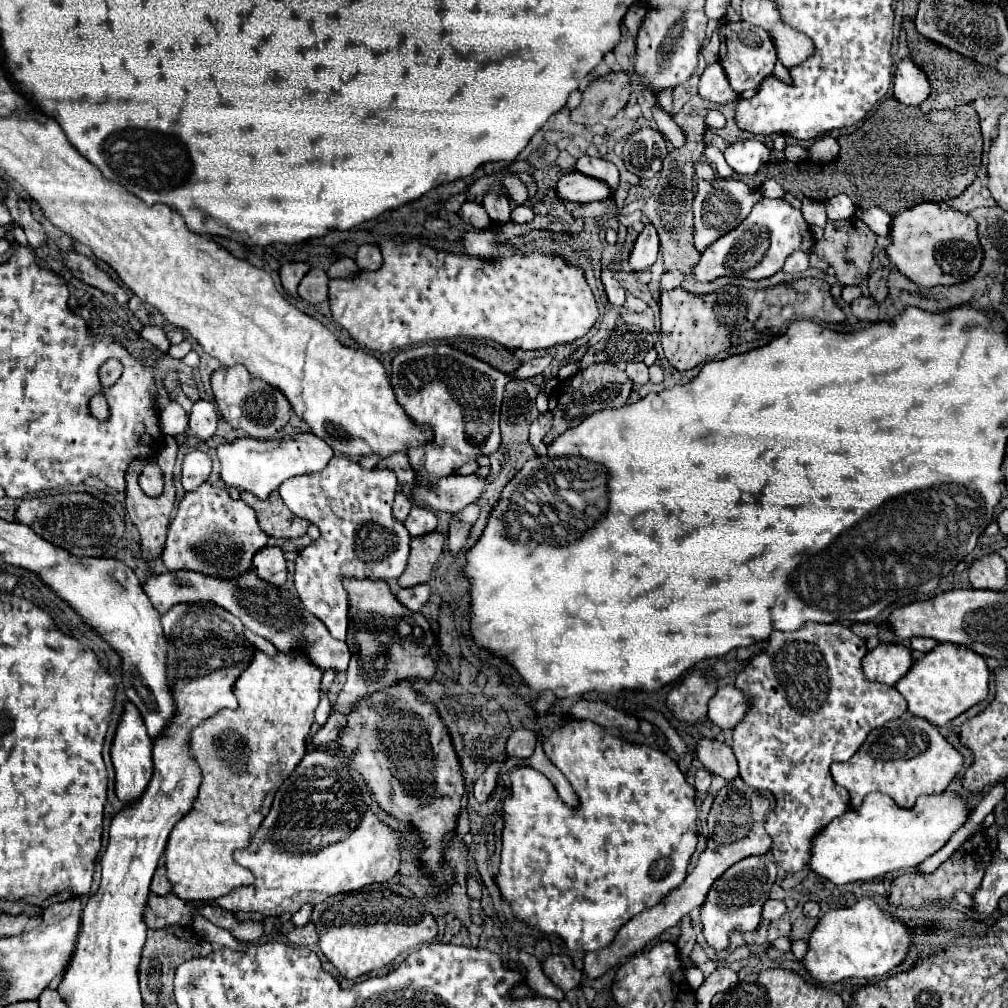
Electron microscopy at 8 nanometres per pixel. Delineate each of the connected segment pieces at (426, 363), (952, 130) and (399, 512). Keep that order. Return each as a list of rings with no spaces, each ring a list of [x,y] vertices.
[[[417,346],[399,352],[391,372],[397,400],[417,424],[427,424],[435,430],[435,440],[429,448],[413,450],[409,454],[409,462],[419,474],[417,480],[451,476],[453,470],[465,462],[497,452],[501,444],[499,410],[505,384],[511,378],[539,376],[551,360],[551,354],[533,358],[531,362],[521,364],[515,374],[503,374],[483,360],[451,346]]]
[[[889,94],[869,118],[865,118],[859,126],[855,126],[847,134],[839,136],[839,144],[841,144],[841,154],[835,162],[829,164],[813,164],[809,160],[781,162],[781,164],[767,162],[757,170],[757,174],[735,176],[735,178],[741,178],[753,190],[757,190],[765,180],[773,178],[783,186],[785,192],[803,194],[805,198],[821,204],[825,204],[835,194],[847,194],[857,208],[865,210],[871,206],[879,206],[889,216],[897,216],[899,212],[909,210],[911,206],[917,206],[921,202],[941,202],[959,196],[977,176],[977,170],[981,166],[983,140],[979,132],[979,120],[971,104],[957,106],[953,110],[921,112],[919,106],[899,104],[895,96]]]
[[[397,492],[395,502],[393,502],[393,516],[395,516],[399,522],[403,522],[403,520],[407,518],[409,510],[411,510],[411,502],[407,500],[407,496],[405,496],[403,492]]]

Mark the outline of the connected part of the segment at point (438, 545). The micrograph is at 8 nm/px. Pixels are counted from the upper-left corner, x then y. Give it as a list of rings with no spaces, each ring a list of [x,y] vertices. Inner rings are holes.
[[[431,532],[425,536],[417,536],[411,540],[411,556],[405,572],[399,576],[401,588],[411,588],[417,584],[425,584],[431,578],[433,564],[443,552],[445,538],[439,532]]]

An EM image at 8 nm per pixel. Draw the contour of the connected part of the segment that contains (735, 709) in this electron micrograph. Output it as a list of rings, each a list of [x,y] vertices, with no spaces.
[[[723,686],[709,700],[709,720],[723,730],[733,730],[749,712],[747,696],[735,686]]]

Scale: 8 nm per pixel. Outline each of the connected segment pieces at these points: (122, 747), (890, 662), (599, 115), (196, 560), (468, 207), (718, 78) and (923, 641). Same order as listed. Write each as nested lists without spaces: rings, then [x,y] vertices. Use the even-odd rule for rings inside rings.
[[[125,702],[123,714],[121,714],[113,744],[111,744],[111,760],[113,760],[113,766],[115,766],[115,792],[121,798],[121,802],[129,804],[129,802],[137,800],[139,794],[149,784],[149,780],[153,776],[151,748],[153,748],[153,740],[147,734],[147,728],[145,728],[145,722],[143,722],[141,714],[137,712],[135,704]]]
[[[879,644],[875,650],[867,652],[863,660],[865,676],[889,686],[895,686],[911,668],[911,650],[903,644]]]
[[[613,70],[593,80],[583,92],[581,104],[571,110],[571,120],[579,124],[597,124],[603,118],[613,118],[631,98],[631,74]]]
[[[205,482],[197,490],[187,492],[179,502],[177,516],[167,530],[161,560],[169,572],[193,570],[223,580],[235,580],[249,572],[253,556],[265,548],[267,542],[269,536],[259,528],[253,508],[243,500],[233,500],[227,490]]]
[[[466,201],[459,213],[462,213],[463,220],[477,229],[485,229],[491,226],[491,220],[482,204],[474,201]]]
[[[711,64],[705,68],[699,80],[699,96],[713,104],[725,104],[725,102],[739,100],[739,92],[735,92],[725,80],[725,72],[721,64]]]
[[[913,638],[911,640],[911,648],[915,652],[921,652],[921,654],[927,654],[929,650],[933,650],[937,646],[935,640],[929,640],[929,638]]]

